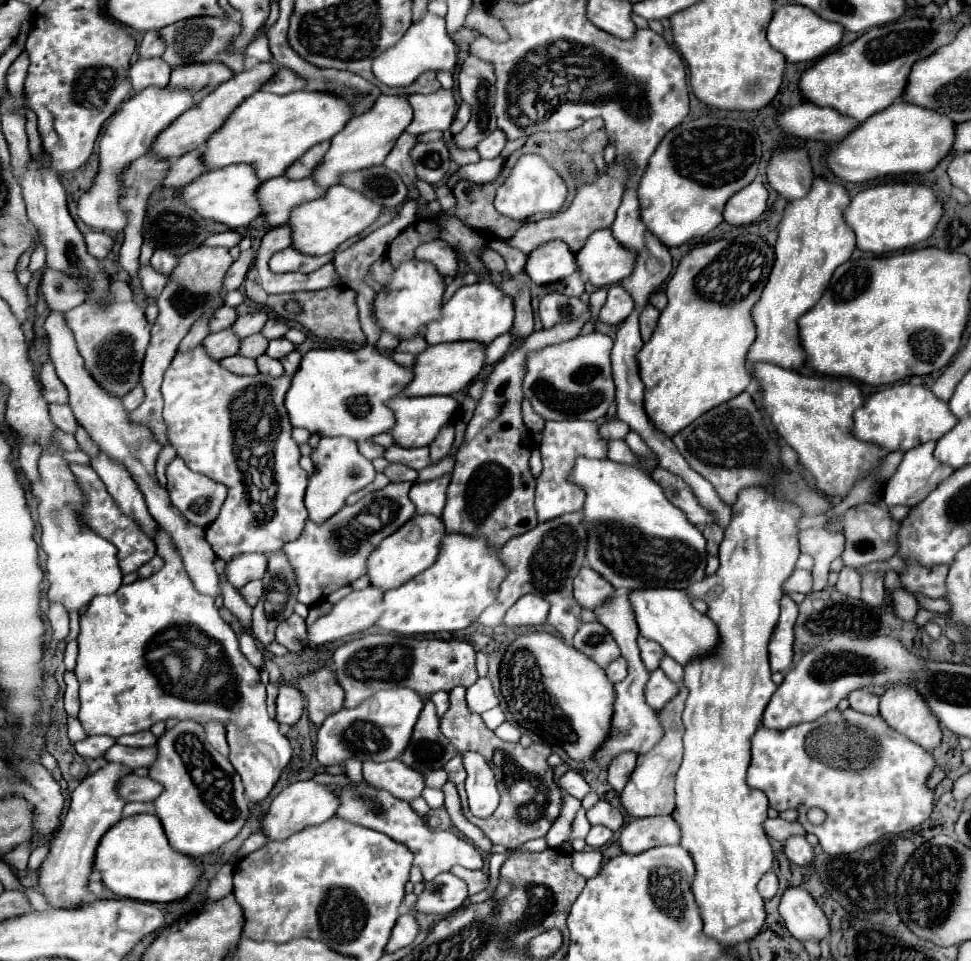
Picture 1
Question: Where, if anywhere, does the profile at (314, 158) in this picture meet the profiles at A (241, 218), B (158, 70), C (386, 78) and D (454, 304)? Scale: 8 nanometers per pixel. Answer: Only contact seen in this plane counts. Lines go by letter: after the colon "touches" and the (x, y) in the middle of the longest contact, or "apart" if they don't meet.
A: apart
B: apart
C: apart
D: apart

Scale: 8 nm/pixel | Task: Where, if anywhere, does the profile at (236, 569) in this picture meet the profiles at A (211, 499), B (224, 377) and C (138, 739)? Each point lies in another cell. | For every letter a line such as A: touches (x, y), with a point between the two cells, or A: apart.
A: apart
B: touches (245, 552)
C: apart

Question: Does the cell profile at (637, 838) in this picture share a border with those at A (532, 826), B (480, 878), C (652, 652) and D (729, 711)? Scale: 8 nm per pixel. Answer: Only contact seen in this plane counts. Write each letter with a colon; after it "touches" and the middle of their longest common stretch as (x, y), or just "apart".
A: apart
B: apart
C: apart
D: touches (678, 828)

